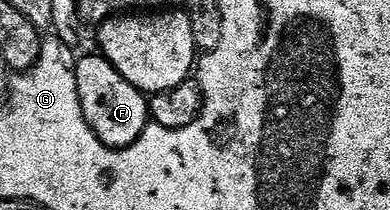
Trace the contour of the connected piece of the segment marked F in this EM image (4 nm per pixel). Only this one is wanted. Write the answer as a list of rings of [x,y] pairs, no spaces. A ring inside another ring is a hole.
[[[101,54],[80,55],[75,62],[77,90],[80,92],[81,110],[87,124],[95,131],[99,141],[110,148],[127,149],[135,144],[149,123],[149,100],[134,88]]]

